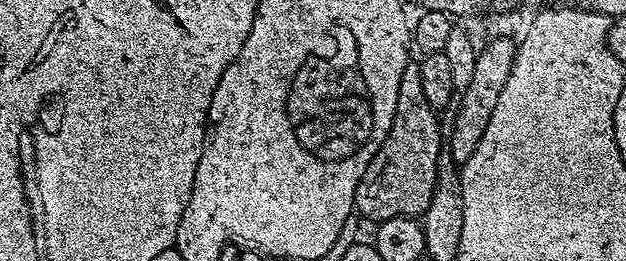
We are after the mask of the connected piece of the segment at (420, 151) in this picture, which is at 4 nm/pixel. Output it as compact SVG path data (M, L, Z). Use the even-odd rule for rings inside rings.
M411 61L404 69L396 105L392 129L386 134L384 145L380 145L372 157L368 169L364 169L360 185L356 185L357 214L373 221L401 215L420 217L428 209L428 201L432 201L436 189L436 157L444 140L438 124L439 112L428 105L424 88L420 86L417 62Z

